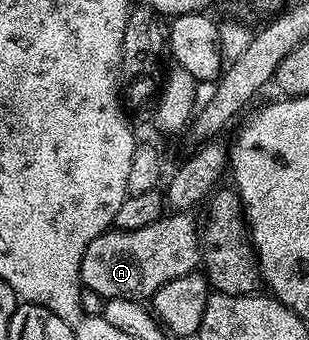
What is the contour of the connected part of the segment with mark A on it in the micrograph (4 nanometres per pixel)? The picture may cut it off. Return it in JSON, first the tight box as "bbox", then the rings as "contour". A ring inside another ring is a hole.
{"bbox":[79,212,201,299],"contour":[[[171,212],[145,228],[106,230],[85,248],[85,256],[81,260],[81,272],[79,273],[80,283],[86,289],[99,293],[103,299],[150,299],[151,295],[157,292],[157,288],[161,288],[161,284],[169,284],[181,276],[192,273],[200,265],[201,230],[191,217],[192,215],[187,212]]]}

